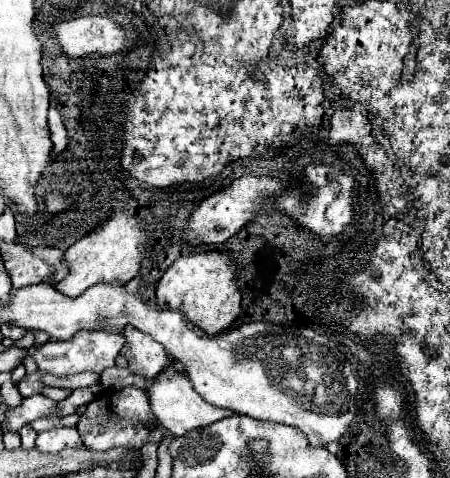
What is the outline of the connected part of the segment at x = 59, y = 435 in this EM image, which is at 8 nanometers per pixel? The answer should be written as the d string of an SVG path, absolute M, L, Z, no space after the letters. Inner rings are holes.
M52 428L38 432L36 438L36 450L40 452L60 452L64 448L76 448L76 446L82 446L76 428Z

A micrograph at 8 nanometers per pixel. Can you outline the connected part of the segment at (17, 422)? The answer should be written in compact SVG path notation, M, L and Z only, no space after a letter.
M36 394L36 396L24 398L20 408L6 412L8 428L12 432L18 432L24 424L28 424L36 418L58 418L58 404L42 394Z

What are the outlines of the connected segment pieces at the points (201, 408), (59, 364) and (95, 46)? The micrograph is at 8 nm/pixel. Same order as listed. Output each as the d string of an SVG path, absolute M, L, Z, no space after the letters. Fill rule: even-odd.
M168 366L164 372L160 372L156 382L148 388L148 396L150 396L150 406L152 406L154 416L162 422L162 426L166 430L172 432L172 436L184 436L188 430L206 428L212 422L222 420L222 418L234 414L232 410L220 410L220 408L204 402L200 398L200 394L192 388L192 382L190 382L188 374L178 372L172 366Z
M78 330L70 340L56 342L50 340L42 344L34 352L34 360L40 370L46 370L54 376L68 376L78 372L98 372L102 374L104 368L114 366L114 358L118 356L120 348L124 346L124 336L120 332L108 332L108 330Z
M84 16L60 22L52 28L64 54L72 58L88 54L116 54L126 48L126 30L104 16Z

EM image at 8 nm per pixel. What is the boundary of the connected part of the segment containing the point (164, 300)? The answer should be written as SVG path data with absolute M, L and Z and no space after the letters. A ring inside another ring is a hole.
M194 252L176 258L158 282L156 298L160 308L180 310L206 334L218 334L236 322L242 312L242 292L238 284L238 266L230 252Z

